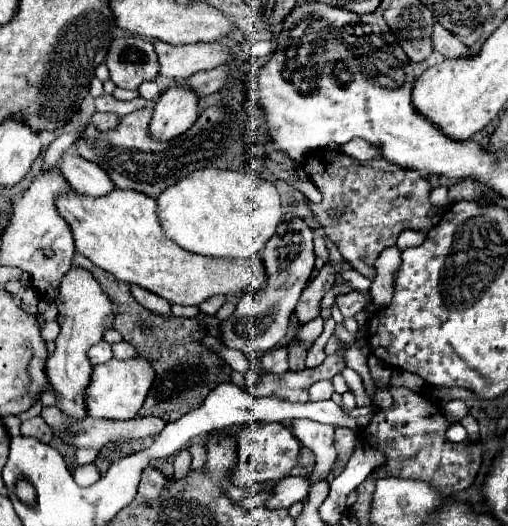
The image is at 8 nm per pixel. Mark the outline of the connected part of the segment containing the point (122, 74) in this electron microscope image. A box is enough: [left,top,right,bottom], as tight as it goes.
[105,36,159,90]

